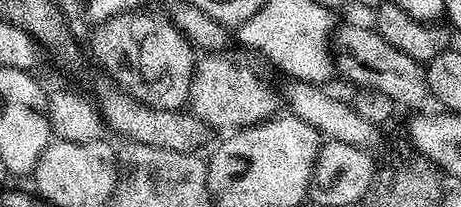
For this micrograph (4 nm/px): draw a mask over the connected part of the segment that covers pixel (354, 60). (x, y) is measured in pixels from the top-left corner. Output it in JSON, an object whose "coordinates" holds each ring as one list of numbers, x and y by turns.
{"coordinates":[[372,26,345,27,340,31,341,28,335,35,335,67,343,78,350,79,357,87,370,87,379,89,379,93,387,93,394,105,401,106,402,103,405,107,417,107,424,99,430,98,425,67,416,59,407,57,407,53,389,47]]}

